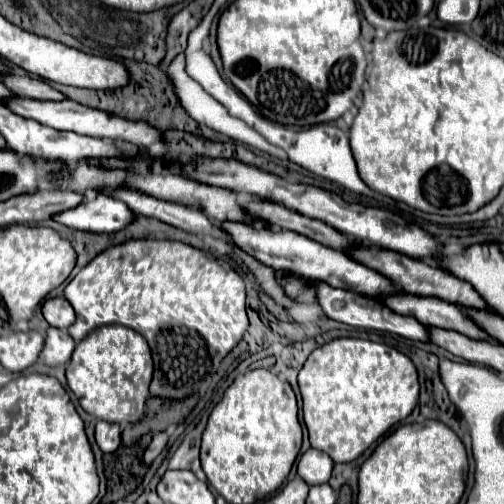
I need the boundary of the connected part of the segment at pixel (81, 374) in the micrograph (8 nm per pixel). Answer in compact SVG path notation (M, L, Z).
M108 324L90 332L74 348L66 378L80 406L94 418L112 424L136 424L144 414L152 368L154 364L146 340L132 328Z

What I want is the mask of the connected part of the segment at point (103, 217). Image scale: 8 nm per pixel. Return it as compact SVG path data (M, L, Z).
M98 194L92 200L86 200L82 206L76 206L74 210L60 214L54 220L68 228L110 234L124 230L128 224L132 224L134 218L136 214L122 200Z

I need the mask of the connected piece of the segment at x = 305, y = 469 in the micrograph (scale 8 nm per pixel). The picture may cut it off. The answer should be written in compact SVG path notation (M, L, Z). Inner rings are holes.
M314 448L304 452L302 458L298 460L298 476L308 486L316 486L316 484L328 482L330 474L332 474L332 468L334 468L332 458L328 454L324 454L324 452L314 450Z

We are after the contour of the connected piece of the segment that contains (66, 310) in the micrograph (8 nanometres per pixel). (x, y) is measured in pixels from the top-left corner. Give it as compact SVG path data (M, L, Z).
M48 298L42 306L42 314L50 326L56 326L62 330L68 330L76 320L74 308L66 298Z

